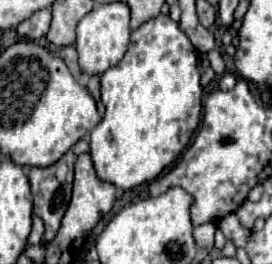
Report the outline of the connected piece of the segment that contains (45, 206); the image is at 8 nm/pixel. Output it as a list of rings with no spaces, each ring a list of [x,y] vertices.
[[[64,156],[60,162],[48,168],[32,168],[28,176],[34,198],[34,214],[40,216],[46,226],[46,236],[42,242],[48,242],[56,236],[60,220],[70,202],[72,170],[68,168],[66,160],[68,158]]]

